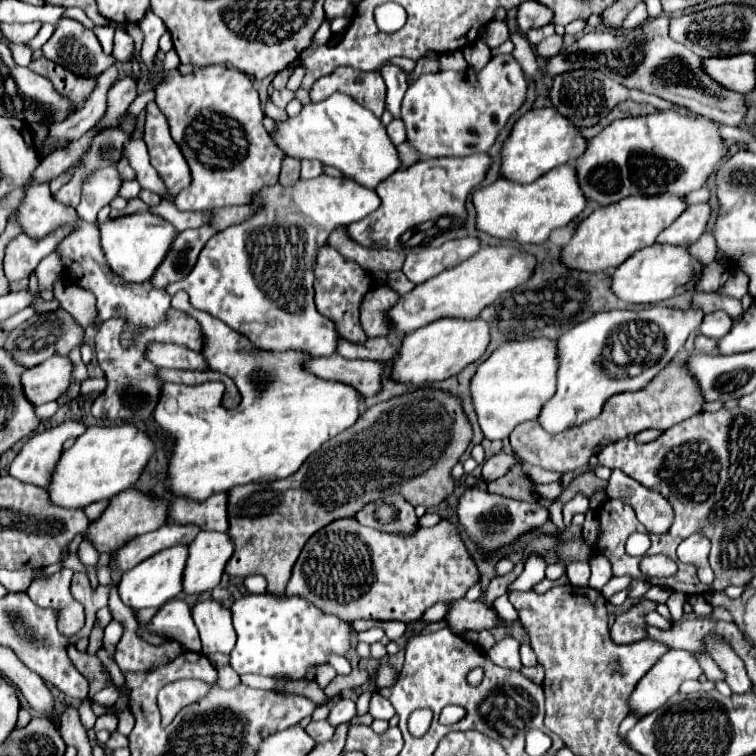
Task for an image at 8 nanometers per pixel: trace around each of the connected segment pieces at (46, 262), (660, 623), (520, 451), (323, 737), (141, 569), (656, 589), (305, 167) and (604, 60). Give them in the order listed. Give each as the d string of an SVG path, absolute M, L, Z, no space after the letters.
M53 251L51 255L47 255L35 269L38 279L38 288L45 300L54 299L53 296L53 281L63 277L63 261L61 261L61 253Z
M657 611L647 613L645 620L648 625L655 626L659 629L670 629L672 627L672 623L663 618Z
M673 359L673 363L667 365L643 391L627 391L623 395L613 395L611 399L607 399L599 417L561 433L543 431L541 423L535 419L535 421L517 425L509 441L511 441L511 449L519 455L523 463L567 473L567 471L587 467L589 457L597 455L599 447L625 439L631 433L637 435L645 429L667 431L669 427L701 413L703 405L705 405L705 399L703 399L703 393L699 393L699 383L691 379L691 373L687 371L685 361Z
M311 721L305 731L317 739L317 743L323 743L323 741L329 741L333 737L333 731L335 727L331 727L327 721Z
M175 545L169 549L159 551L155 557L149 557L135 565L129 573L123 575L119 583L119 595L125 605L131 609L145 609L145 607L161 607L169 599L175 599L183 591L183 571L187 563L187 545Z
M651 585L651 589L645 593L645 599L665 603L665 601L667 601L667 597L669 597L669 593L671 593L671 589L667 589L667 587L661 587L661 585Z
M304 159L301 161L300 178L312 179L323 173L322 163L317 160Z
M667 15L647 19L643 27L627 31L625 35L615 31L585 33L583 37L565 45L563 51L551 57L547 63L547 71L551 77L573 69L583 69L583 67L599 69L607 77L615 79L625 87L635 87L645 93L657 95L669 103L687 107L695 113L701 113L705 117L711 117L731 127L739 127L745 121L745 115L749 111L749 103L743 93L729 91L723 85L715 83L703 71L703 59L669 37Z

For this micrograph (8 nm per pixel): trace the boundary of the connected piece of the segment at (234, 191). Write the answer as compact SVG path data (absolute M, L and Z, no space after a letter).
M223 65L195 69L181 77L178 69L159 79L155 103L169 123L191 169L191 185L175 197L181 211L203 211L227 205L247 205L263 187L279 181L281 161L287 157L263 127L263 111L251 79Z

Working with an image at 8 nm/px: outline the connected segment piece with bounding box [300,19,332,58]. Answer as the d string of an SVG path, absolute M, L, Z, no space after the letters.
M325 19L315 35L313 36L313 43L305 49L300 55L301 58L307 57L313 52L313 49L315 47L319 47L321 45L325 45L329 42L331 39L332 32L330 30L330 21L328 19Z

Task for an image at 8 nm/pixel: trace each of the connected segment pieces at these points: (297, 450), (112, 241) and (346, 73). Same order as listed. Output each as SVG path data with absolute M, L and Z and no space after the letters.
M179 291L171 305L175 309L187 311L191 317L195 317L205 335L205 343L201 349L201 355L209 363L211 371L227 373L241 393L241 405L233 411L227 411L221 407L221 393L214 393L208 388L197 385L181 385L181 383L163 383L161 397L155 407L155 421L169 431L175 437L173 455L169 459L169 489L175 495L185 495L195 501L203 501L219 491L229 491L235 485L245 483L269 483L283 477L289 477L295 473L303 461L315 453L323 443L351 427L359 415L361 415L361 395L355 393L355 387L343 385L337 381L325 381L311 371L305 369L305 361L311 357L303 351L263 351L255 349L253 343L249 343L247 337L233 331L229 325L225 325L221 319L209 315L207 311L199 311L191 307L189 295Z
M151 211L109 219L107 223L101 223L99 229L101 229L101 247L107 255L107 263L117 275L133 283L141 283L153 277L157 267L167 257L167 251L171 249L175 235L179 233L169 221Z
M337 67L331 75L325 75L315 81L311 89L311 101L323 101L331 93L347 93L359 105L373 111L375 117L381 117L385 111L385 83L379 71L355 71L351 67Z

